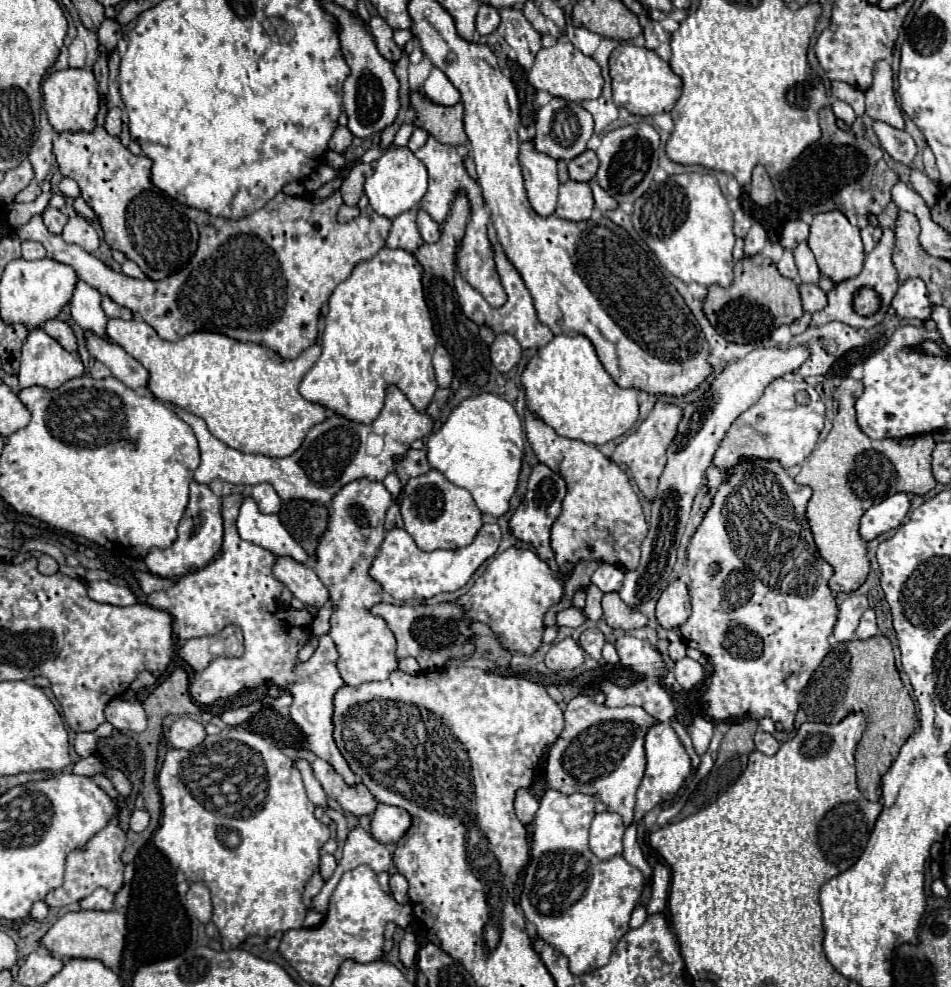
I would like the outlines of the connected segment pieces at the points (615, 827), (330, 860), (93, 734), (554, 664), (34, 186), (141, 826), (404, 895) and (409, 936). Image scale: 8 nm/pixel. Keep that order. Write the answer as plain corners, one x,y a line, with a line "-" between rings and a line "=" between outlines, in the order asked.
598,813
590,827
590,851
600,859
610,859
622,853
624,823
618,813
=
322,855
320,857
320,873
324,879
330,879
336,869
336,859
332,855
=
94,729
94,731
86,731
86,733
78,733
76,735
76,751
80,757
88,757
96,751
96,743
102,737
110,737
110,729
=
568,637
568,639
552,645
552,649
546,653
544,663
546,663
546,667
550,667
554,671
576,669
584,663
584,651
578,645
578,641
=
32,181
24,191
20,191
20,193
18,193
16,201
18,201
18,203
22,203
22,201
34,201
40,193
42,193
42,191
40,191
38,183
36,183
36,181
=
136,809
130,819
130,831
136,831
136,833
144,831
148,827
148,821
150,821
150,815
144,809
=
394,873
390,877
390,889
392,889
392,897
398,903
402,903
402,905
410,903
410,897
408,897
408,881
400,873
=
406,931
404,939
400,941
400,961
402,961
406,967
412,967
414,961
416,961
416,953
418,953
416,937
414,937
412,931

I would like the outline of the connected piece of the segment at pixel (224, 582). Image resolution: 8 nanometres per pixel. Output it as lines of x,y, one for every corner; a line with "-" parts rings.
228,495
222,499
222,517
224,517
224,543
222,543
222,551
220,555
210,561
206,567
188,573
184,577
180,577
176,581
174,587
166,589
166,591
158,591
152,593
148,597
148,603
156,609
162,609
166,613
172,615
172,629
178,635
178,639
188,641
200,635
214,635
218,633
222,627
236,623
242,627
244,631
244,655
238,659
214,659
202,673
196,675
196,679
192,679
190,683
190,695
196,703
200,705
212,705
218,699
234,699
240,689
254,689
258,685
262,685
264,681
274,683
282,689
288,689
294,695
294,703
290,707
290,717
296,725
300,725
300,729
306,733
308,737
308,747
310,751
314,751
318,757
322,757
324,761
328,761
342,777
348,785
356,783
356,775
352,773
352,769
348,767
346,759
342,757
342,753
338,751
338,747
334,745
334,723
332,723
332,713
334,713
334,693
344,685
342,675
338,673
338,651
334,647
334,641
324,635
320,637
320,645
316,649
316,653
306,661
300,663
296,659
298,651
310,641
312,631
310,631
310,623
312,623
312,615
304,609
282,609
278,605
278,598
284,588
284,585
272,577
272,565
274,565
274,555
268,549
262,549
260,545
252,545
250,541
240,539
238,529
236,529
236,517
238,517
238,509
242,505
244,495

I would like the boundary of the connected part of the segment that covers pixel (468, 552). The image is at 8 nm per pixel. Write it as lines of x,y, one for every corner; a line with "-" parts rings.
486,523
480,527
476,539
454,551
432,551
426,553
416,547
414,539
404,529
392,529
386,533
386,539
380,547
378,557
374,559
370,567
370,575
388,591
394,599
400,599
404,603
416,601
416,599
428,599
434,597
440,591
456,591
466,585
466,581
472,577
472,573
496,553
500,545
502,533
498,523

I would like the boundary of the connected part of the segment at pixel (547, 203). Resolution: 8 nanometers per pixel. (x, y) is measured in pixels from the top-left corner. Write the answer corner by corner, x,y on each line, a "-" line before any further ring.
534,141
520,143
518,153
524,183
528,191
530,205
538,215
552,215
558,201
558,175
556,175
556,161
544,153
534,149

